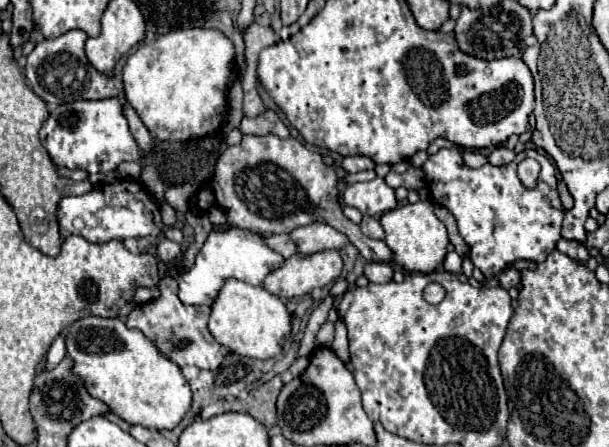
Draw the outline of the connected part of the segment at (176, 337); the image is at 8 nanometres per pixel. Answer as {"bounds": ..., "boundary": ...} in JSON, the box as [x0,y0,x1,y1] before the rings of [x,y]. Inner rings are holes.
{"bounds":[126,276,228,370],"boundary":[[[172,276],[162,278],[158,288],[160,288],[160,298],[146,302],[146,304],[140,304],[140,306],[134,306],[132,312],[128,314],[126,324],[130,328],[140,330],[146,338],[150,338],[158,346],[158,350],[164,356],[172,358],[178,366],[194,364],[202,370],[216,370],[222,364],[228,350],[222,344],[218,344],[208,330],[210,308],[182,304],[178,298],[178,284]]]}

